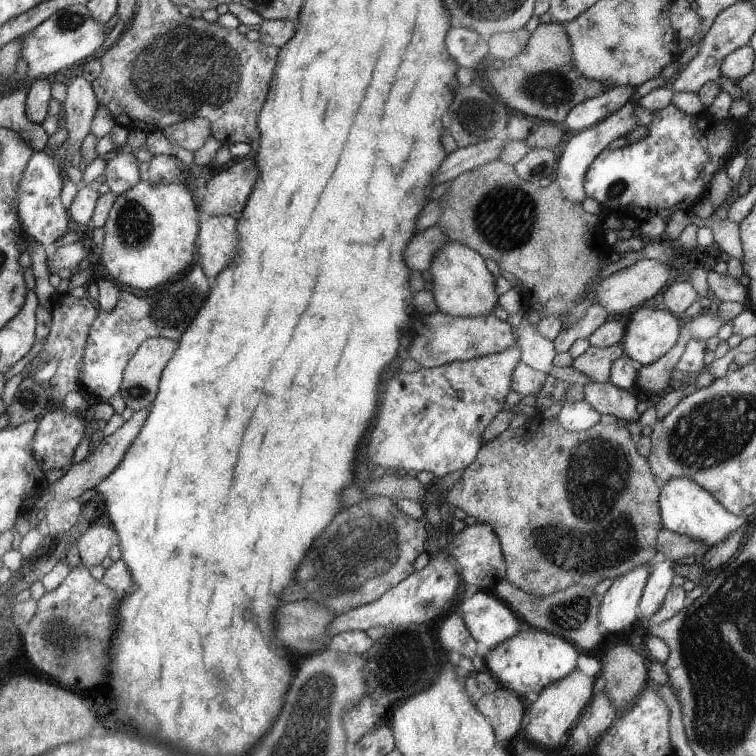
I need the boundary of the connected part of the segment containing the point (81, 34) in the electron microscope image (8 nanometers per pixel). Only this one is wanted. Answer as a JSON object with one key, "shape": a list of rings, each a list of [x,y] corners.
{"shape":[[[68,5],[63,9],[51,14],[45,21],[34,30],[20,36],[21,38],[21,58],[28,63],[28,71],[25,84],[29,85],[38,79],[52,77],[52,74],[60,72],[64,66],[70,69],[74,62],[84,58],[89,58],[90,54],[102,46],[106,38],[106,28],[103,22],[92,18],[86,5]]]}

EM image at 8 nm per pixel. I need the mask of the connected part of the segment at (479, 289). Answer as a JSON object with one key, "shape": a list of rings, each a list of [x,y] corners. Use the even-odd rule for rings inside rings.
{"shape":[[[448,240],[435,254],[435,259],[428,270],[428,278],[434,285],[432,290],[438,311],[453,317],[477,317],[494,314],[499,304],[499,292],[496,277],[484,263],[483,257],[475,249]]]}

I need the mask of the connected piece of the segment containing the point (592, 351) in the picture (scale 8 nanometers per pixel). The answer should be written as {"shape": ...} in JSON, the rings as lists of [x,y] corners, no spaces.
{"shape":[[[623,344],[600,348],[590,345],[588,349],[573,360],[572,367],[587,374],[593,382],[603,383],[609,380],[609,374],[617,358],[624,356]]]}

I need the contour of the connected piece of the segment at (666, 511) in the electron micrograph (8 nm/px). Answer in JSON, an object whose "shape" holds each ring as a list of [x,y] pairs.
{"shape":[[[676,477],[662,485],[659,494],[659,511],[662,513],[664,529],[703,540],[709,548],[740,530],[745,519],[738,518],[738,515],[726,510],[714,494],[686,477]]]}

